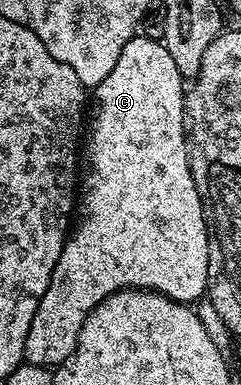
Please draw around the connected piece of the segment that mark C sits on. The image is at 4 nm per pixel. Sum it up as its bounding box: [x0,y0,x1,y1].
[23,35,213,367]

